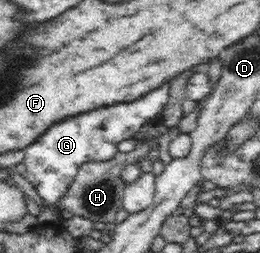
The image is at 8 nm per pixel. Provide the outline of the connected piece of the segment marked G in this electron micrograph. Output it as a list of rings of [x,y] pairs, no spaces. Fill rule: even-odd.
[[[163,83],[161,87],[154,88],[133,102],[117,103],[111,107],[106,106],[75,118],[65,119],[62,123],[53,123],[49,130],[23,149],[23,163],[26,167],[24,176],[47,204],[38,215],[40,226],[60,225],[53,210],[57,208],[58,199],[75,182],[80,167],[88,162],[109,162],[109,159],[113,159],[113,155],[117,154],[119,141],[131,139],[137,131],[141,131],[141,125],[155,123],[157,119],[161,119],[169,93],[171,83]]]

